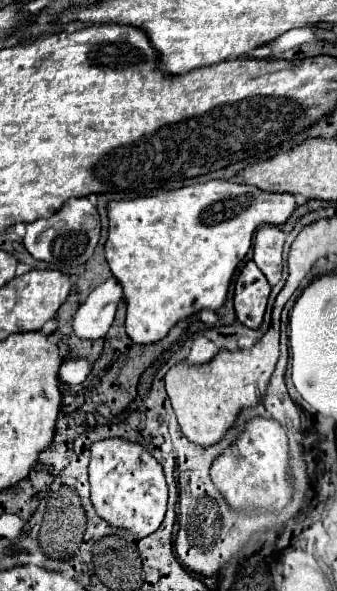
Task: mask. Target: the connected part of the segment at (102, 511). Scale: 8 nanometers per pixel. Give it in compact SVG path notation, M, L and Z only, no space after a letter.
M117 437L93 443L89 483L91 503L97 515L109 525L127 529L139 539L149 537L159 529L167 507L167 483L163 477L163 467L141 445Z

